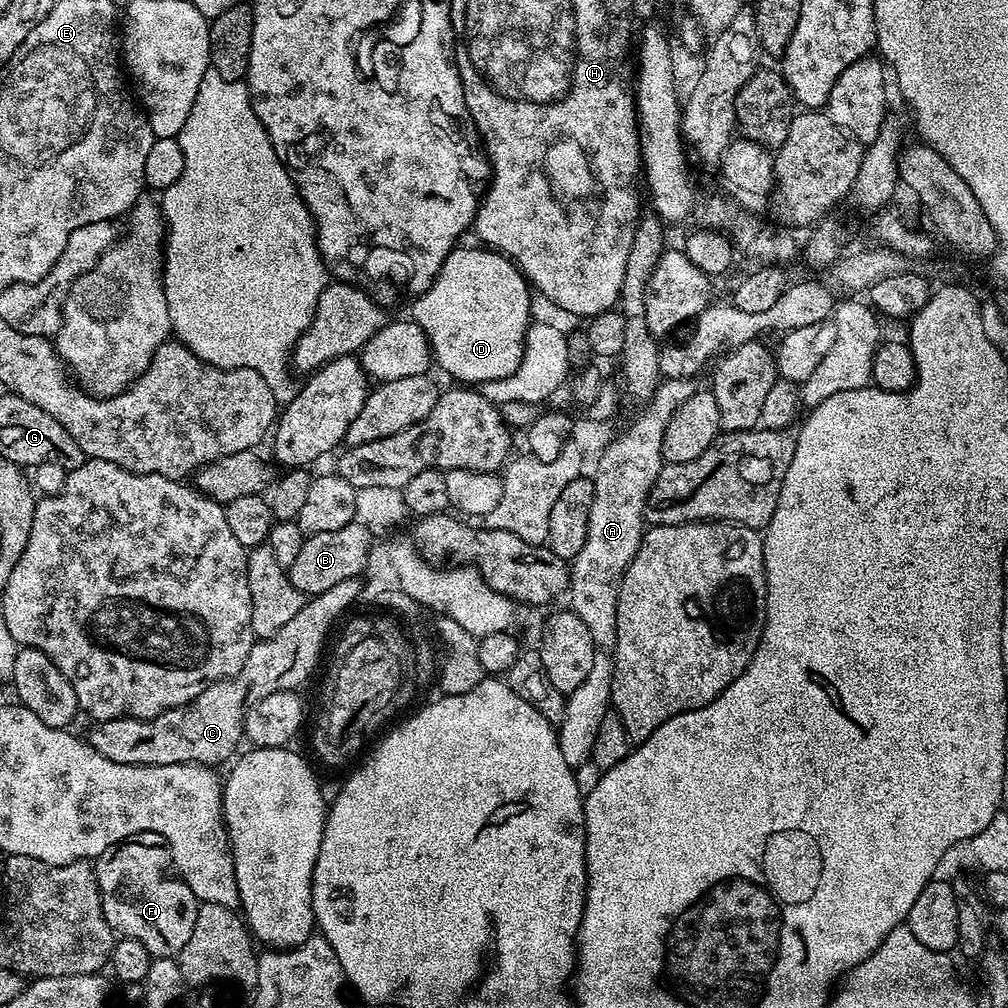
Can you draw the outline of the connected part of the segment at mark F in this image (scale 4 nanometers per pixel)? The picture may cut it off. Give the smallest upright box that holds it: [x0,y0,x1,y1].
[95,832,198,957]

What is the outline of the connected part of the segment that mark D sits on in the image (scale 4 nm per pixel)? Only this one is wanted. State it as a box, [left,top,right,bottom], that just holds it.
[411,246,533,386]

